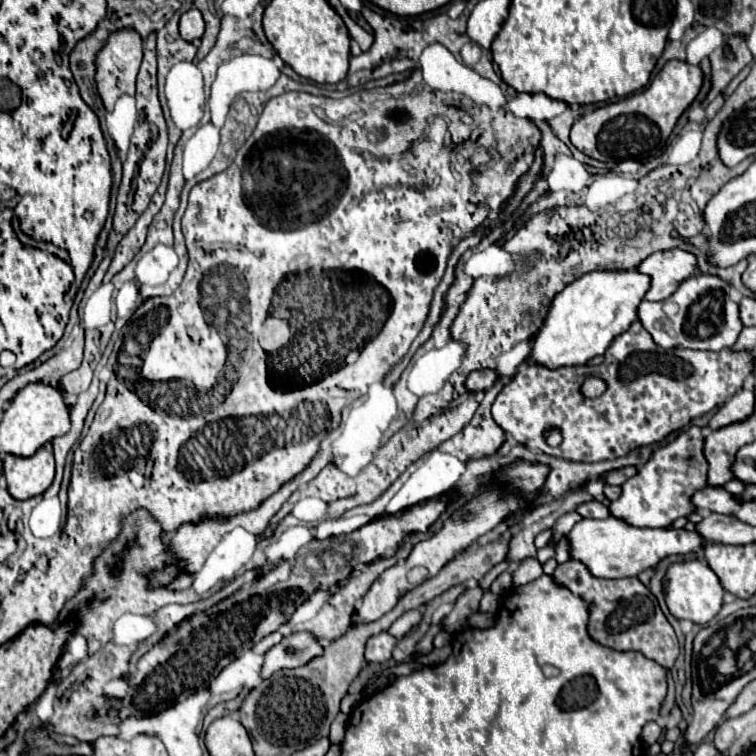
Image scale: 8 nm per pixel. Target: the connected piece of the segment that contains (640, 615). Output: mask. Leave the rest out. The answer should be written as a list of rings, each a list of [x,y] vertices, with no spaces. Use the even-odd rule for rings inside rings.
[[[568,560],[558,566],[552,574],[554,582],[568,588],[578,598],[584,598],[590,618],[588,618],[588,634],[594,642],[608,646],[612,650],[636,650],[642,652],[648,660],[658,662],[662,668],[670,670],[678,658],[678,640],[674,640],[674,630],[662,614],[652,592],[638,578],[620,578],[620,580],[604,580],[592,576],[584,564]]]

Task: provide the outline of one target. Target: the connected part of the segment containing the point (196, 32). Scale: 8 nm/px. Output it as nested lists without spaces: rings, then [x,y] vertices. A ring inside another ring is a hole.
[[[190,8],[188,12],[184,12],[184,14],[180,16],[180,36],[182,36],[186,42],[194,42],[194,40],[202,38],[202,34],[204,34],[202,14],[200,14],[200,10]]]

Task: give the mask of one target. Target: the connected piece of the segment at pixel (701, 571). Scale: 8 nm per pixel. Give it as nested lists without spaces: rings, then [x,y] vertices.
[[[684,560],[684,562],[674,562],[668,566],[664,582],[662,582],[662,590],[664,590],[664,600],[668,604],[668,610],[674,618],[682,620],[692,620],[694,624],[708,624],[722,608],[722,596],[724,596],[724,588],[718,580],[718,576],[710,570],[708,564],[700,562],[700,560]]]

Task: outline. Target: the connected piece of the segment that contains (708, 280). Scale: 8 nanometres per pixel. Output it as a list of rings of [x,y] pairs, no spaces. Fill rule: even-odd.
[[[696,274],[686,278],[668,300],[640,302],[640,306],[636,308],[638,320],[660,348],[692,348],[720,352],[734,346],[742,330],[742,322],[738,318],[738,304],[730,300],[728,292],[730,286],[718,276]]]

